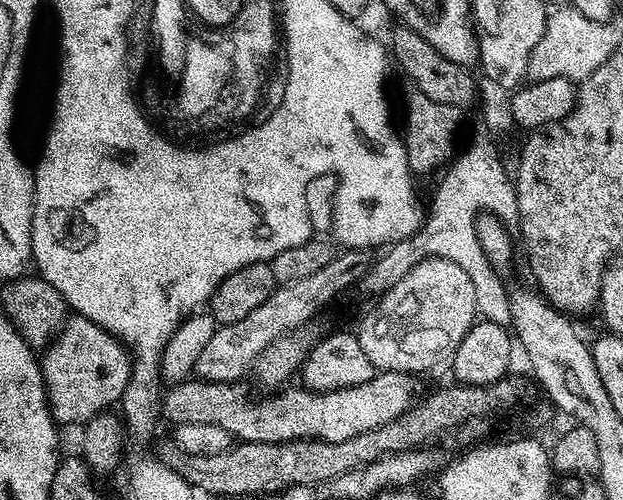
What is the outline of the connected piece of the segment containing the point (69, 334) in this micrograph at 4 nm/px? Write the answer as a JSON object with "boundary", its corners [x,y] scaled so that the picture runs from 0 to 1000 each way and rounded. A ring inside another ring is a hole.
{"boundary":[[[116,632],[109,636],[101,656],[93,664],[64,716],[64,736],[69,748],[71,776],[77,794],[77,820],[90,848],[114,850],[125,846],[133,850],[151,832],[167,824],[193,800],[204,766],[212,760],[209,704],[202,692],[191,684],[185,672],[173,668],[165,654],[143,642],[133,632]]]}

